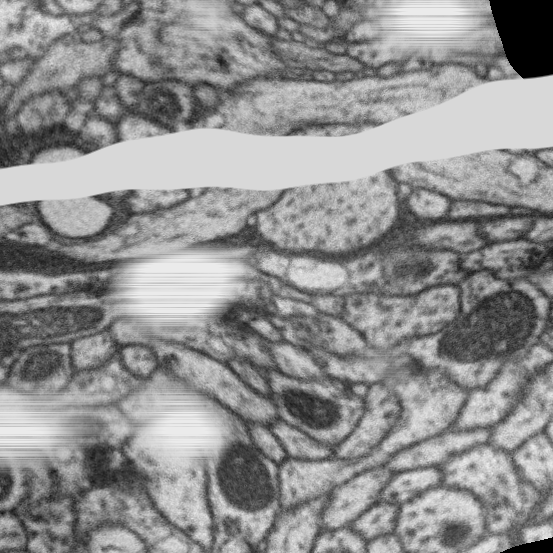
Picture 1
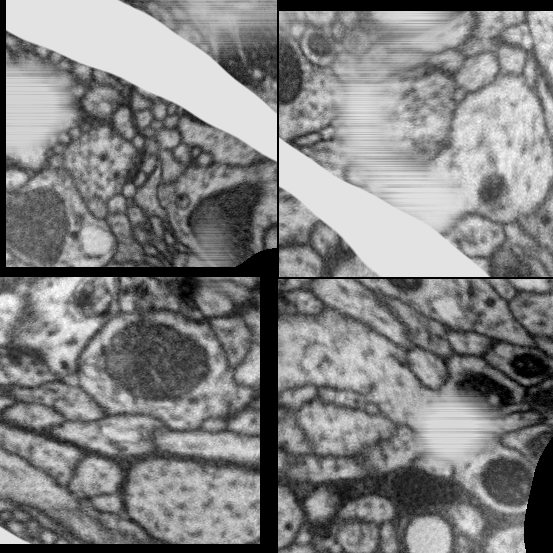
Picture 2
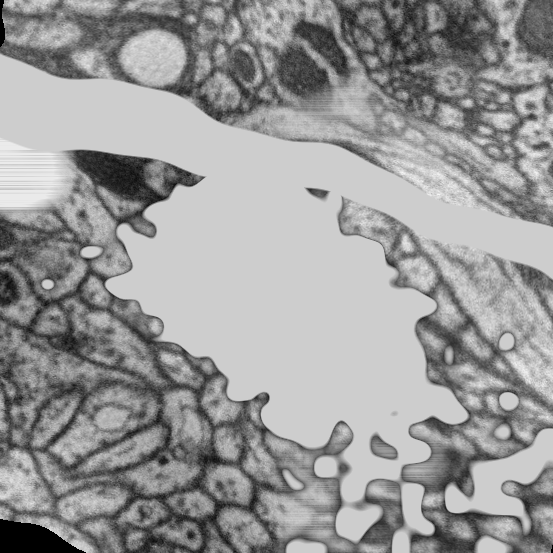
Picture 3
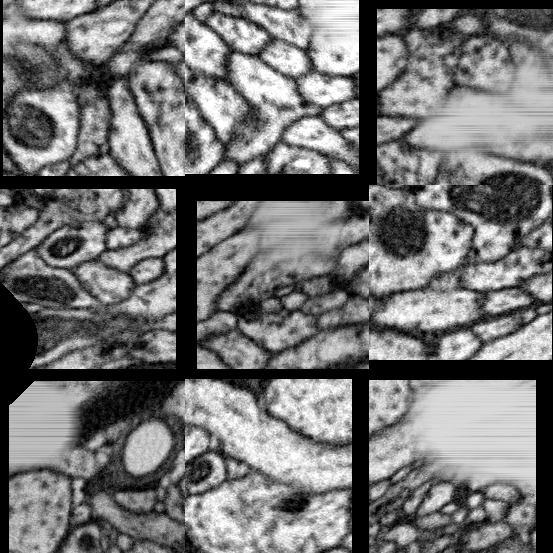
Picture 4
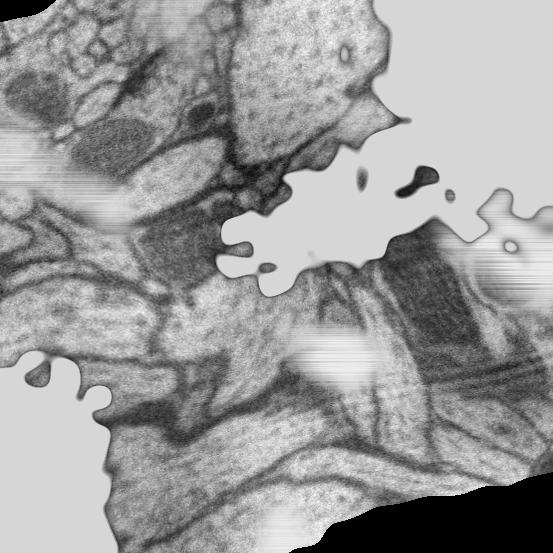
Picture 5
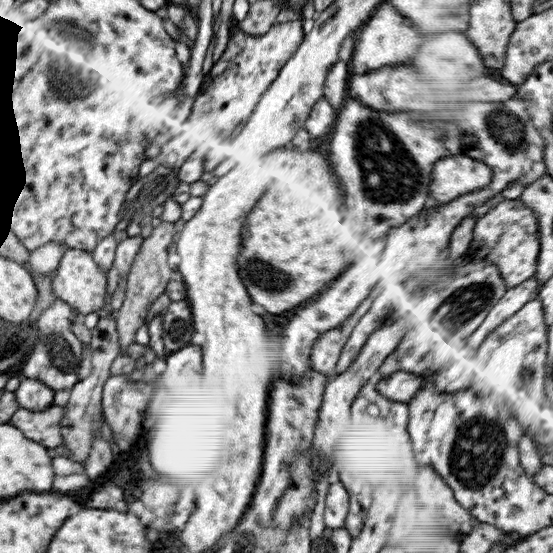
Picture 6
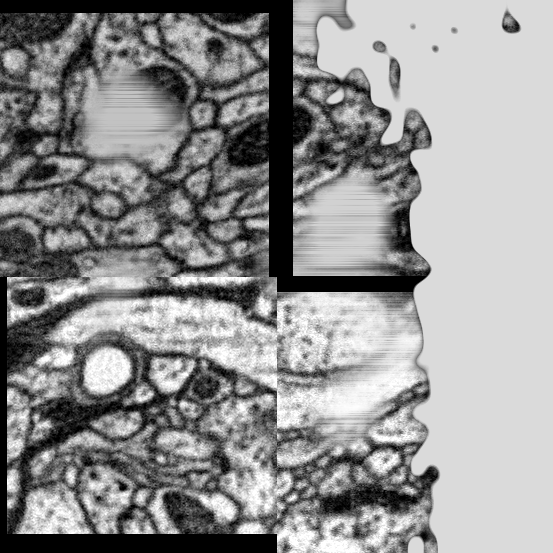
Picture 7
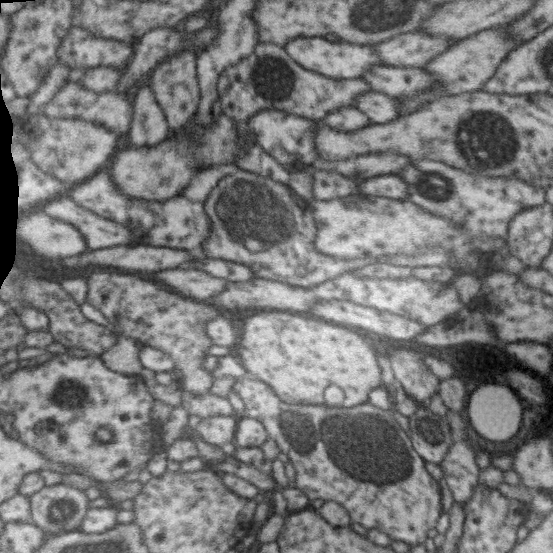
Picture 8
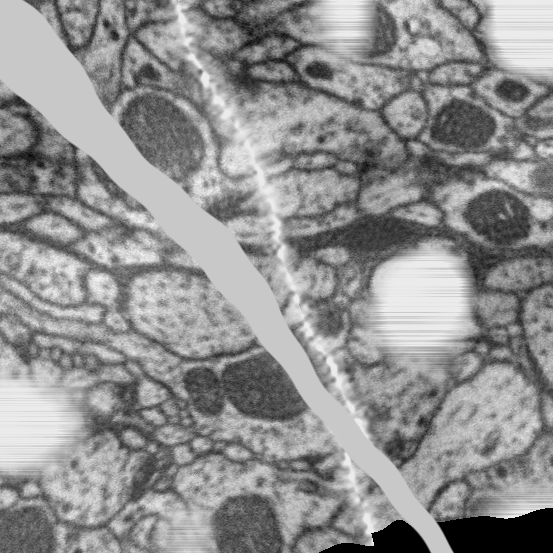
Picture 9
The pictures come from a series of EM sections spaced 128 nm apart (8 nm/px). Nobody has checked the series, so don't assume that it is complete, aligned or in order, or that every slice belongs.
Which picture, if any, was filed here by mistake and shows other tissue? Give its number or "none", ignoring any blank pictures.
5

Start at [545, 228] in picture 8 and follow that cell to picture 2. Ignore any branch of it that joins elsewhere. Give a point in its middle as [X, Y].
[430, 369]

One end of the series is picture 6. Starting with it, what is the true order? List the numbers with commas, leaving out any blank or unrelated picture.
6, 7, 1, 4, 3, 2, 9, 8

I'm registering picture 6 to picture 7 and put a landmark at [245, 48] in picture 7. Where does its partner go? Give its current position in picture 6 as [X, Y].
[539, 341]

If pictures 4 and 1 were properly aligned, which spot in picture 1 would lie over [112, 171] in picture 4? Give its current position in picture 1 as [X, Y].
[153, 489]

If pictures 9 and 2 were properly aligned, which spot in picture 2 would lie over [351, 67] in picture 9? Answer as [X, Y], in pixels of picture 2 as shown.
[378, 301]

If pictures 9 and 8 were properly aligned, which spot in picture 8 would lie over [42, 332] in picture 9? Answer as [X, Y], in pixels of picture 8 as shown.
[153, 375]

